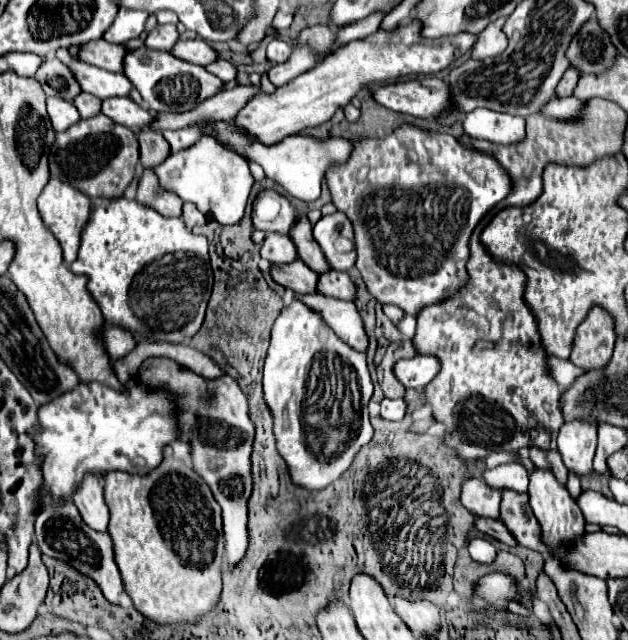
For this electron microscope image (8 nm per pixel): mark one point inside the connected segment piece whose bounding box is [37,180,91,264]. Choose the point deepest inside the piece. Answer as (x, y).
(64, 210)

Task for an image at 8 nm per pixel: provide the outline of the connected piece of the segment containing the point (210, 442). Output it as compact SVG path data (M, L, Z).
M147 358L139 370L139 380L145 384L165 386L181 398L179 424L181 432L191 432L191 458L195 472L207 482L217 504L223 510L223 532L229 570L247 554L247 498L251 498L251 452L255 440L255 426L249 418L247 396L231 376L205 380L195 372L179 366L171 358Z

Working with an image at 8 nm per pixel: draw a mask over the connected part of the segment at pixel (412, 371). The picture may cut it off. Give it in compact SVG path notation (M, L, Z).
M413 356L395 362L395 376L403 380L405 388L423 390L439 372L439 360L435 356Z

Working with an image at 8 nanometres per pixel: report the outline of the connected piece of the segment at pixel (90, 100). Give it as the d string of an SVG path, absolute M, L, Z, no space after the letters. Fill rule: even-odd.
M81 92L75 100L73 100L73 106L77 108L77 112L81 112L79 116L81 118L91 118L91 116L97 116L101 112L101 100L95 98L95 96L89 96L85 92Z

